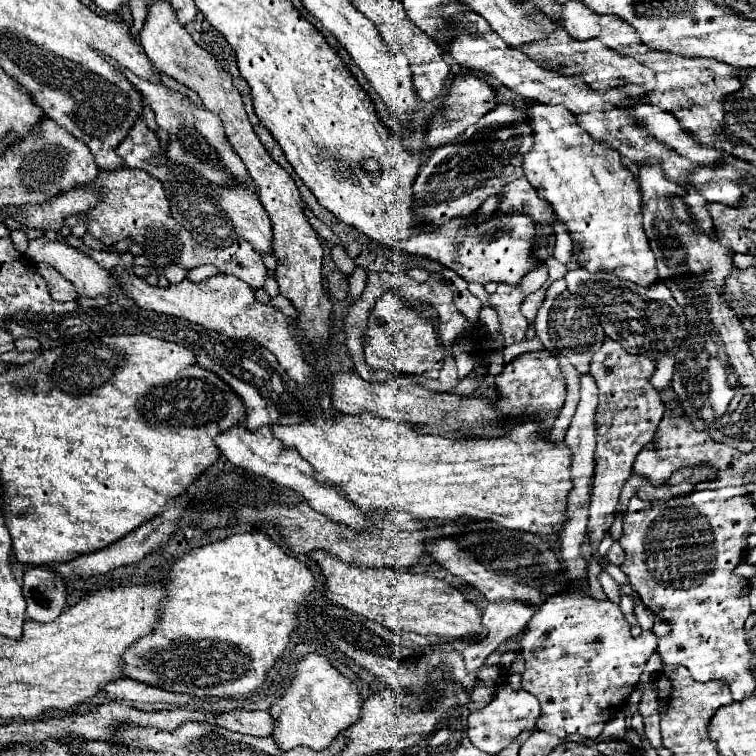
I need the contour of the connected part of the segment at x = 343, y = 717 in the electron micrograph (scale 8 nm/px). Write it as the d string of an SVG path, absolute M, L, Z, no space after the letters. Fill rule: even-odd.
M308 653L298 663L298 671L292 685L270 707L270 713L276 721L276 731L272 737L278 741L278 747L282 751L294 749L298 745L324 751L336 739L336 735L340 735L354 721L360 719L362 705L364 699L354 681L334 669L326 657L318 653Z

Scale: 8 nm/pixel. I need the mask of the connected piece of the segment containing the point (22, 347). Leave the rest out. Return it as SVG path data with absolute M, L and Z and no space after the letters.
M20 337L16 339L16 351L18 353L26 353L26 351L36 351L40 349L40 343L36 339L30 339L30 337Z

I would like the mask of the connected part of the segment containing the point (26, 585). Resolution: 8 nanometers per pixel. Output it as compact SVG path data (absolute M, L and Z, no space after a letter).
M28 567L24 573L22 591L28 603L26 617L40 623L56 619L66 605L66 585L50 567Z

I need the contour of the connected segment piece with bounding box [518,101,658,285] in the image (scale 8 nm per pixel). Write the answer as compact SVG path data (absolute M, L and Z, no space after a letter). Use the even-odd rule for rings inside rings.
M530 101L524 109L518 111L526 115L524 123L532 129L534 139L532 149L524 155L524 175L530 185L538 191L538 195L552 205L556 217L566 223L568 233L582 247L582 253L578 257L582 267L586 267L588 271L604 269L608 273L618 275L620 279L628 279L638 285L650 285L652 281L656 281L656 259L642 227L642 195L634 183L632 173L628 171L628 167L624 167L620 153L604 143L594 141L580 127L576 115L562 105Z

